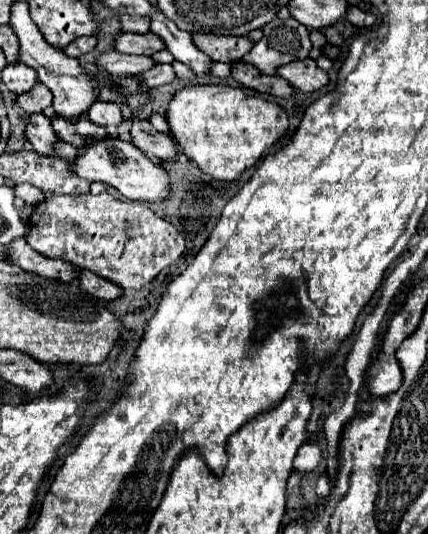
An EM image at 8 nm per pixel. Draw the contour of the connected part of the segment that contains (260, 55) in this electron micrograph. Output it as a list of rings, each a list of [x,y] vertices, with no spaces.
[[[276,18],[272,24],[264,26],[264,38],[254,44],[252,52],[248,52],[242,62],[256,66],[262,74],[276,76],[280,66],[308,58],[310,50],[312,40],[308,28],[294,18]]]

